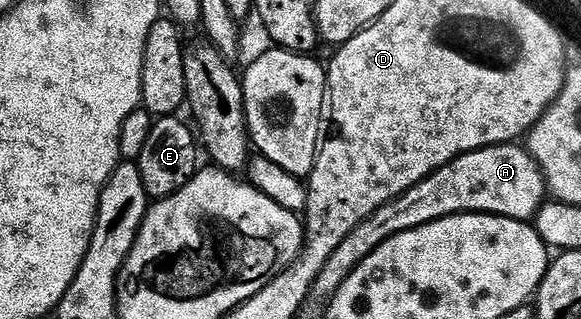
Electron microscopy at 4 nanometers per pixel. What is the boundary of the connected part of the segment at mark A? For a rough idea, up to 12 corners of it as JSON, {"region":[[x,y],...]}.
{"region":[[500,143],[453,159],[360,221],[315,277],[329,300],[388,237],[449,215],[531,220],[538,163]]}

